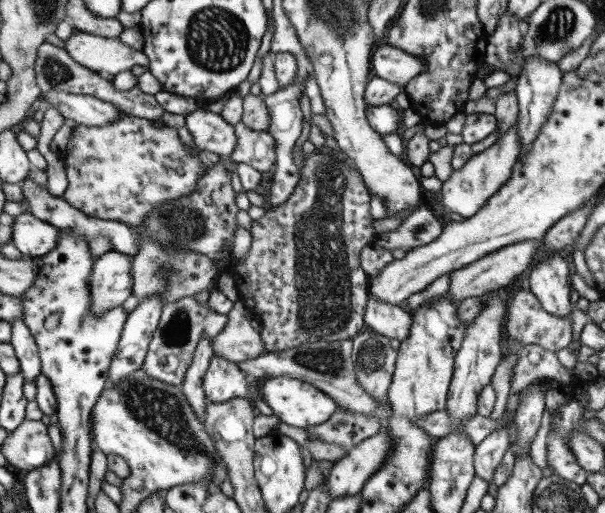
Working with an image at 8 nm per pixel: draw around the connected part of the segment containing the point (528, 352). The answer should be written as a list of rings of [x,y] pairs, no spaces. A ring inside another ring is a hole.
[[[534,344],[518,349],[518,362],[514,367],[514,376],[511,377],[509,394],[519,392],[532,381],[542,379],[555,380],[561,384],[571,381],[559,364],[556,353]]]

